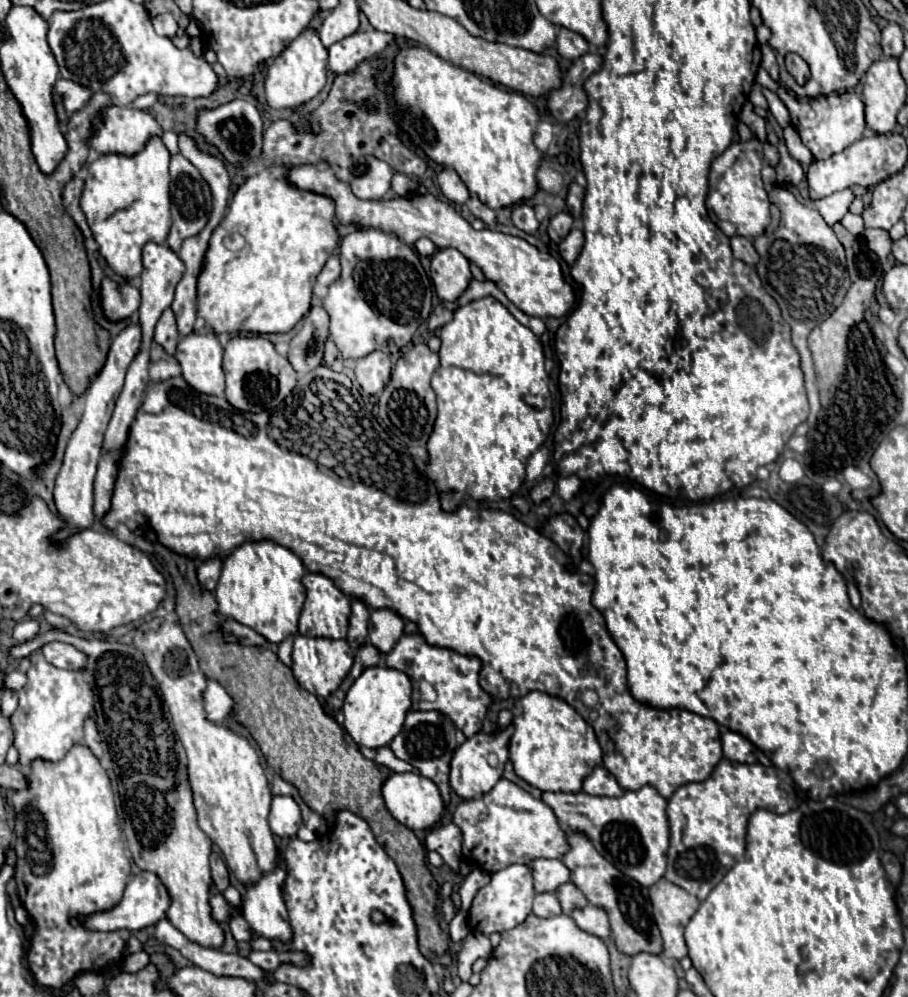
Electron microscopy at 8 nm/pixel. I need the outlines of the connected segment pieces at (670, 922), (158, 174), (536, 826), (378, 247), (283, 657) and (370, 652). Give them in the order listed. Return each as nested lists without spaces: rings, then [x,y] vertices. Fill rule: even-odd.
[[[664,877],[650,887],[650,901],[654,907],[654,921],[664,939],[664,955],[680,961],[688,955],[684,927],[698,911],[700,901]]]
[[[152,137],[134,157],[100,155],[88,165],[88,177],[80,205],[92,235],[100,245],[100,255],[106,259],[108,267],[124,279],[134,279],[142,273],[142,247],[148,241],[164,245],[170,233],[172,217],[168,165],[170,153],[158,137]]]
[[[500,779],[484,799],[462,801],[452,821],[464,833],[464,857],[486,871],[504,869],[512,863],[530,863],[538,857],[560,859],[570,847],[552,809],[508,779]]]
[[[358,229],[350,235],[346,235],[342,241],[340,241],[340,263],[342,263],[342,275],[328,287],[328,295],[322,299],[322,307],[326,309],[326,313],[330,315],[330,339],[336,343],[336,347],[340,349],[342,357],[344,359],[360,359],[360,357],[366,357],[368,353],[372,351],[384,351],[388,355],[398,355],[402,351],[402,347],[406,347],[412,339],[412,335],[416,333],[416,329],[420,327],[422,321],[428,319],[430,315],[430,301],[432,301],[432,285],[420,265],[420,259],[418,255],[412,251],[412,247],[408,247],[402,239],[394,237],[392,233],[384,233],[380,229]]]
[[[290,635],[285,640],[284,643],[280,643],[277,647],[276,654],[279,660],[287,666],[292,665],[292,649],[293,649],[294,636]]]
[[[366,643],[366,645],[358,651],[358,655],[356,655],[354,659],[356,659],[356,661],[354,661],[354,667],[352,667],[352,671],[350,671],[352,677],[356,677],[356,673],[362,671],[362,669],[366,669],[366,667],[378,665],[378,663],[380,663],[380,653],[378,653],[378,649],[374,649],[374,645]]]

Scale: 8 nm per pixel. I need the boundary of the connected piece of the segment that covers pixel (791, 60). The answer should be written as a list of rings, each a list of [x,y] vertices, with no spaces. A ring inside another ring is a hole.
[[[789,53],[785,57],[785,66],[800,86],[807,83],[810,78],[810,70],[807,63],[798,54]]]

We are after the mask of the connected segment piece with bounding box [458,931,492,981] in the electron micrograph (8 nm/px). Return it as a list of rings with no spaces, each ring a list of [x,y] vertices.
[[[470,931],[460,943],[462,949],[458,951],[458,975],[462,981],[468,981],[472,975],[472,963],[480,957],[490,957],[492,945],[488,937],[478,931]]]

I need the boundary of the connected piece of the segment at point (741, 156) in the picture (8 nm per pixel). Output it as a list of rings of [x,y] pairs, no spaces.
[[[752,139],[748,143],[732,143],[722,155],[718,155],[712,161],[706,207],[710,219],[728,237],[754,239],[762,235],[770,225],[770,199],[764,191],[760,171],[762,171],[762,143],[758,139]]]

